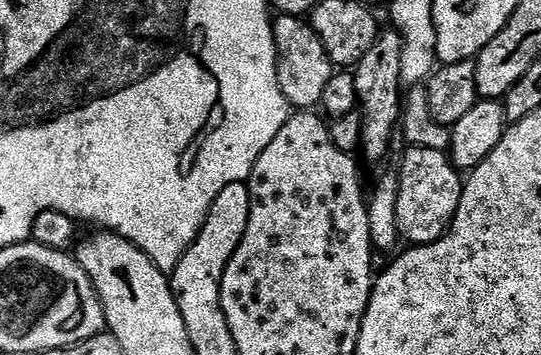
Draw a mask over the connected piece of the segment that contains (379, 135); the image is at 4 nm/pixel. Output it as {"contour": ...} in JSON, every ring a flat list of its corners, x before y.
{"contour":[[389,26,389,29,378,31,375,43,371,50,363,54,363,58,352,69,355,78,355,90,357,91,357,108,361,113,361,146,360,155,365,155,369,160,381,160,389,152,389,143,393,140,399,128,399,121,402,119,403,103,403,81,401,79,401,67,403,66,403,36,400,36,396,27]]}

